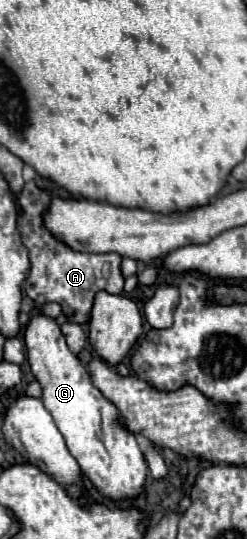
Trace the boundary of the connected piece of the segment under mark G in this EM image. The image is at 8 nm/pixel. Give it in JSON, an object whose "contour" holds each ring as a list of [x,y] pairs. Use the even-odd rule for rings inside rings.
{"contour":[[[43,314],[33,316],[25,328],[23,340],[31,372],[43,388],[41,400],[47,412],[55,418],[57,428],[67,440],[69,452],[79,462],[95,490],[109,500],[131,500],[143,494],[149,472],[143,452],[135,442],[135,436],[119,424],[117,408],[103,398],[103,394],[93,386],[87,368],[67,348],[57,322]]]}

